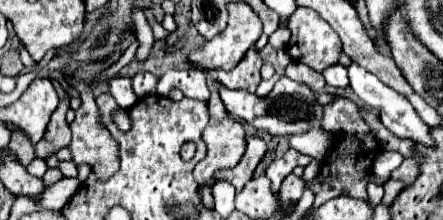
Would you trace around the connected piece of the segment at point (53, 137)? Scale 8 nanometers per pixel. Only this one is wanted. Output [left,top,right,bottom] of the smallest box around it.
[35,96,71,160]

